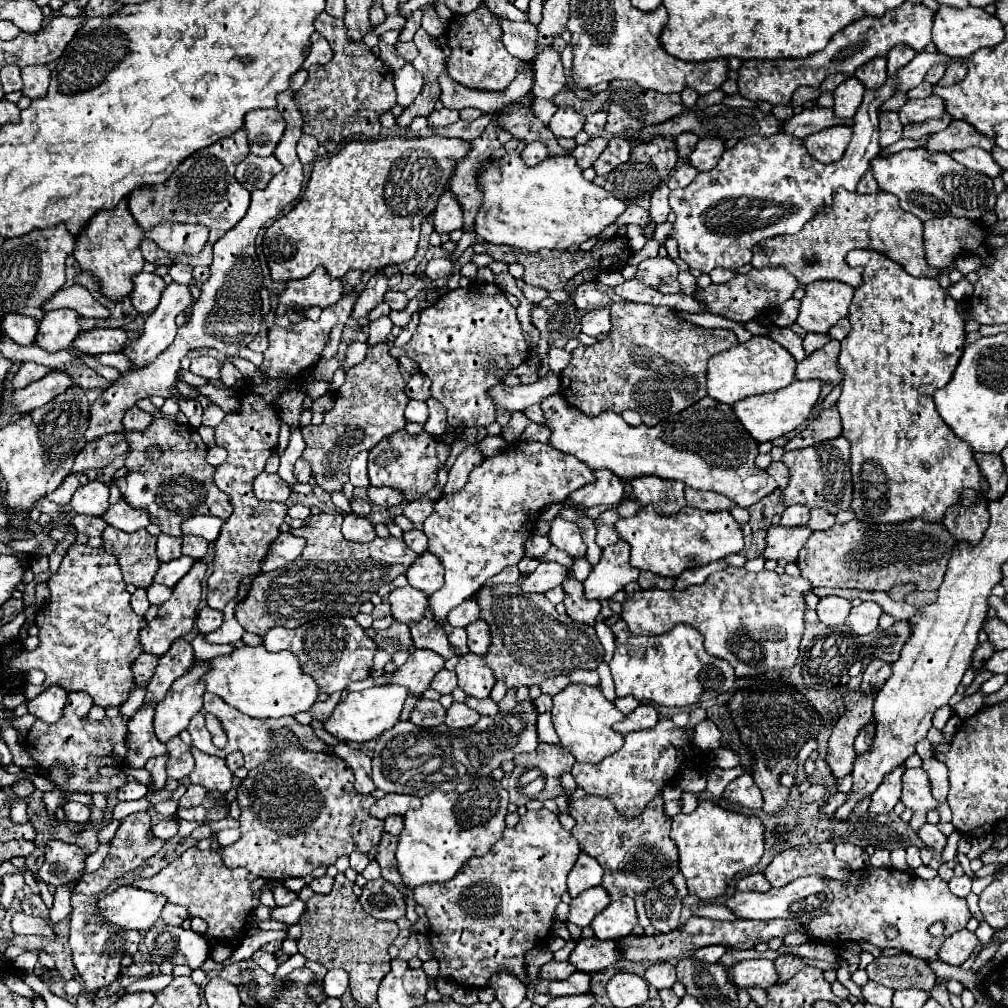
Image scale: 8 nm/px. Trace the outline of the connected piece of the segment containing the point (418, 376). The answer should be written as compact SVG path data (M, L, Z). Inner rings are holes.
M414 373L406 387L404 387L408 399L418 399L418 401L426 401L430 397L430 379L426 379L426 375L422 373Z

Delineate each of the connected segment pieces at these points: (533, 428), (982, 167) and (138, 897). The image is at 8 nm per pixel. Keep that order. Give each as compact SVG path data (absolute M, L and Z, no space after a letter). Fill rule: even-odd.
M531 422L520 437L520 441L548 443L551 431L544 424Z
M970 147L970 149L964 149L964 151L956 151L956 153L952 153L952 157L958 163L962 163L964 167L968 167L972 171L978 171L978 173L984 173L990 179L996 179L1002 173L1002 169L994 161L992 153L976 149L976 147Z
M118 887L116 891L98 899L98 917L106 925L148 931L160 919L164 905L166 899L162 895L136 887Z

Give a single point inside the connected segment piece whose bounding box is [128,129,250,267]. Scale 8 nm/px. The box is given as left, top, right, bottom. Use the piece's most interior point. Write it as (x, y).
(203, 189)

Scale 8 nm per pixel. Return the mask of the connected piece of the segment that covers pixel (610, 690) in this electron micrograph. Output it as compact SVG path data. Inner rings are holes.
M602 661L600 665L597 668L597 672L600 676L600 688L604 694L604 696L609 700L609 701L615 701L617 699L617 695L615 692L615 686L614 686L614 681L611 675L610 667L609 665Z

